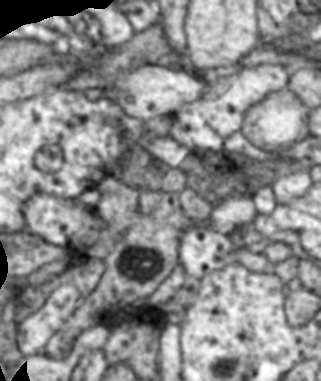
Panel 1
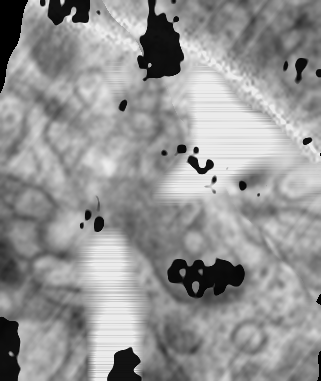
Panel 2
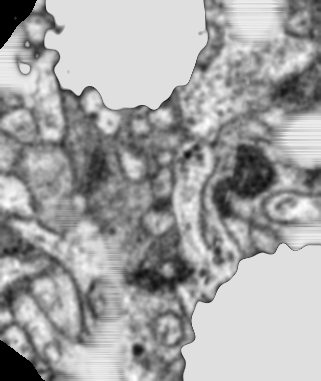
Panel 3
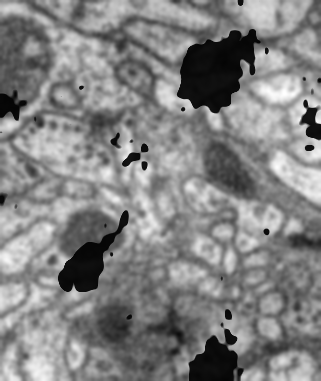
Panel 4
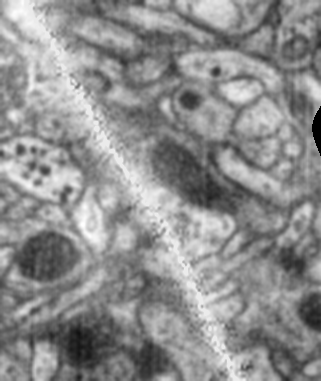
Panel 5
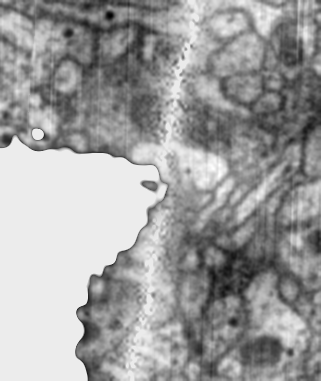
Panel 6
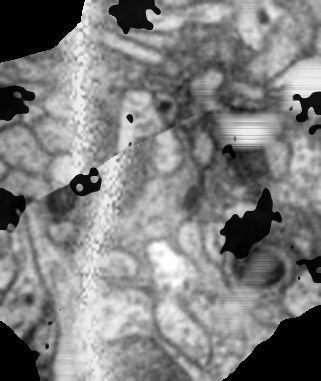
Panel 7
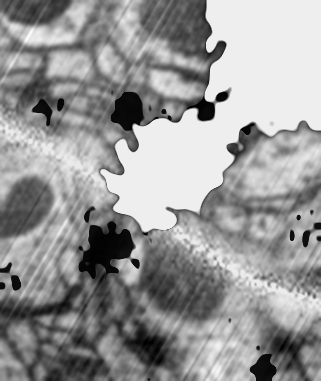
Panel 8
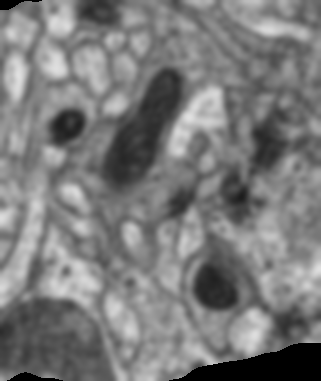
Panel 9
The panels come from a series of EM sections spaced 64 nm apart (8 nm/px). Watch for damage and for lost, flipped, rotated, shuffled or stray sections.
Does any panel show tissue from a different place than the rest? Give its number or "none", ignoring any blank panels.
8

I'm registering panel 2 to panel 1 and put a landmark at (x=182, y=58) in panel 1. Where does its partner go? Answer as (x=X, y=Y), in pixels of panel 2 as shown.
(x=80, y=342)

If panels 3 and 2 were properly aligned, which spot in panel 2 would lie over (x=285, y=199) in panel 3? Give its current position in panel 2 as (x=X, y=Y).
(x=295, y=175)

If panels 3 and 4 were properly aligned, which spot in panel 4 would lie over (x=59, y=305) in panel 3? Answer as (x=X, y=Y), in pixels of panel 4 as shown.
(x=165, y=40)

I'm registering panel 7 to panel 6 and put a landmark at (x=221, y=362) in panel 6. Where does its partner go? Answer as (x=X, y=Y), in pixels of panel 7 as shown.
(x=309, y=22)

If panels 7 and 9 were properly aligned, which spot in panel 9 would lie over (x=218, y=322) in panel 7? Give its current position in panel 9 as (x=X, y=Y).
(x=158, y=322)

